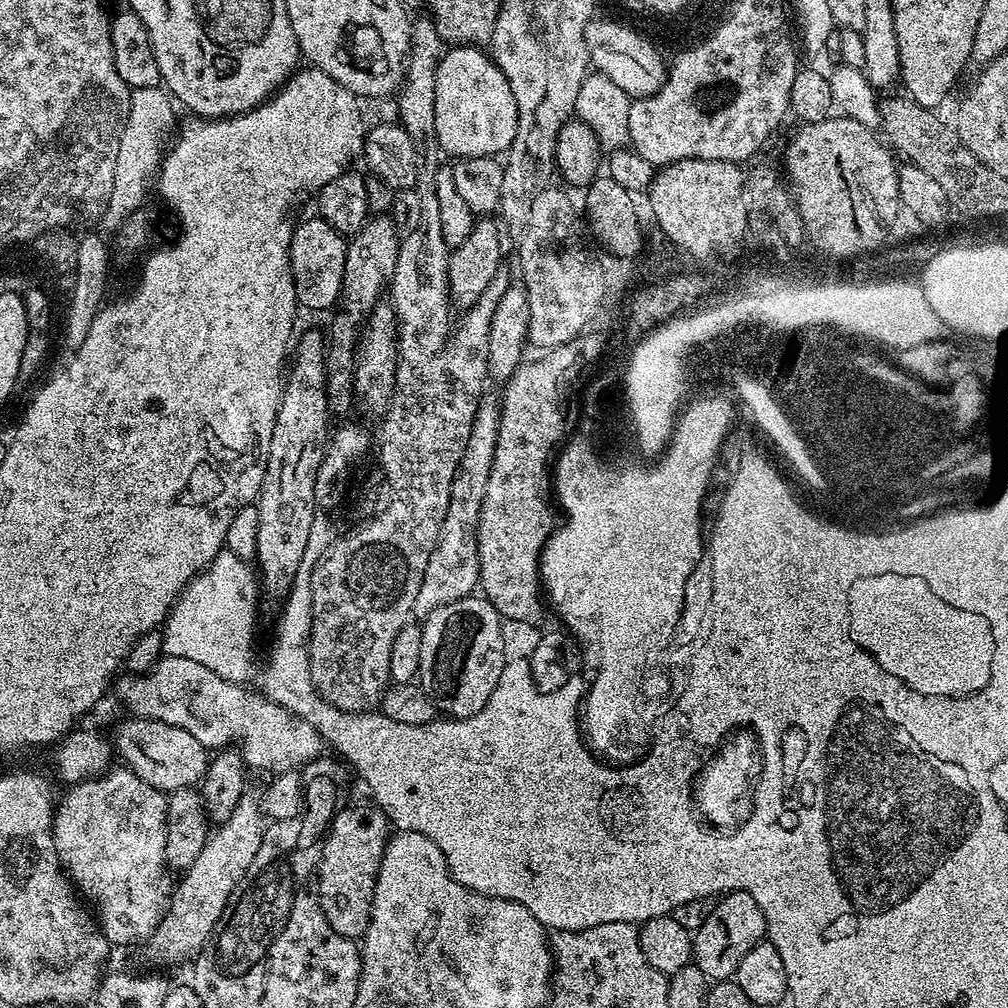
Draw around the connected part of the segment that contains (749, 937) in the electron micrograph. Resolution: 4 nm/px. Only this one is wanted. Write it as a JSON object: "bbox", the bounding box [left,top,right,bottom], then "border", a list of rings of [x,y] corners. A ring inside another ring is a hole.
{"bbox":[692,892,768,982],"border":[[[726,892],[713,904],[716,905],[709,910],[700,929],[695,929],[692,937],[692,958],[698,970],[702,970],[709,981],[715,982],[735,977],[742,958],[746,958],[746,954],[750,954],[750,950],[754,950],[754,946],[765,939],[768,927],[758,902],[754,902],[750,894]]]}

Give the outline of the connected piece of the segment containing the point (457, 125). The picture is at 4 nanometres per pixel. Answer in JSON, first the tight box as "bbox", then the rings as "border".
{"bbox":[434,46,518,158],"border":[[[452,46],[441,55],[434,82],[434,130],[439,151],[449,152],[452,158],[507,153],[518,130],[518,106],[506,74],[487,51],[476,46]]]}

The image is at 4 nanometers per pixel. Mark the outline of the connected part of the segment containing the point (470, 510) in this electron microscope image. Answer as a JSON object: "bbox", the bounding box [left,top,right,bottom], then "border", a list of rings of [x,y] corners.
{"bbox":[413,390,500,618],"border":[[[492,390],[485,391],[475,411],[474,424],[471,426],[470,438],[459,466],[451,482],[450,503],[447,506],[446,518],[438,532],[435,549],[431,551],[430,562],[423,575],[415,599],[413,613],[420,618],[427,617],[434,609],[452,601],[471,595],[479,585],[480,567],[477,552],[477,524],[480,521],[482,501],[486,494],[486,483],[489,481],[490,468],[493,465],[494,446],[497,445],[498,426],[500,425],[499,395]]]}

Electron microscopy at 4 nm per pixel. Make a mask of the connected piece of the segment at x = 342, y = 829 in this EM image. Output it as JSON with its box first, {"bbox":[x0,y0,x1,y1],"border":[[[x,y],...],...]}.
{"bbox":[316,804,390,941],"border":[[[356,804],[353,808],[341,807],[324,838],[320,866],[316,874],[316,892],[320,896],[322,914],[326,914],[326,922],[338,930],[347,940],[359,941],[368,928],[372,913],[372,899],[374,886],[378,878],[378,870],[382,866],[382,854],[386,850],[390,839],[390,825],[388,818],[381,808],[368,804]]]}

